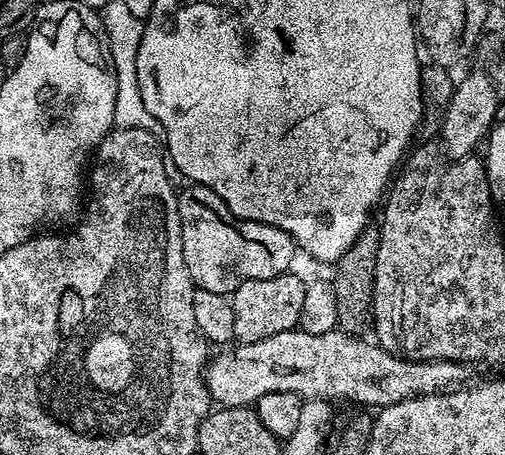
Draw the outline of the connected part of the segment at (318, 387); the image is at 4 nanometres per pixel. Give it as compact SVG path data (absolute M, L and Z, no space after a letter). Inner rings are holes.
M296 329L273 333L273 337L265 337L265 341L239 343L227 349L232 351L216 359L214 356L208 362L205 368L207 391L219 407L249 407L265 397L265 393L285 391L297 393L304 400L352 399L355 403L382 409L397 401L418 395L437 395L468 382L468 368L462 363L408 359L365 340L338 329L329 333L305 333Z

